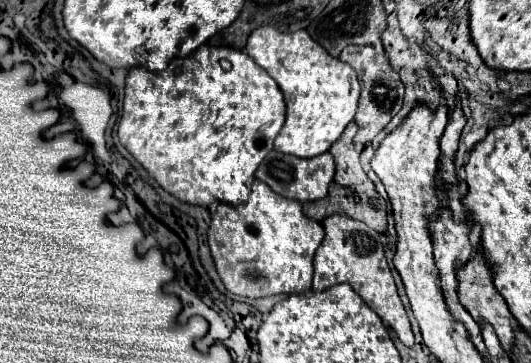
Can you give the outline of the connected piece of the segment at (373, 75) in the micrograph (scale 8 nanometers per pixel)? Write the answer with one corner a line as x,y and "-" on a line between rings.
348,46
346,50
340,52
338,56
342,62
350,64
354,72
358,74
360,80
360,102
358,102
358,112
354,116
354,122
358,124
358,132
354,136
354,144
366,144
370,142
390,120
392,116
398,114
402,108
402,98
404,98
404,84
400,82
398,74
390,68
388,60
384,54
378,54
372,46

